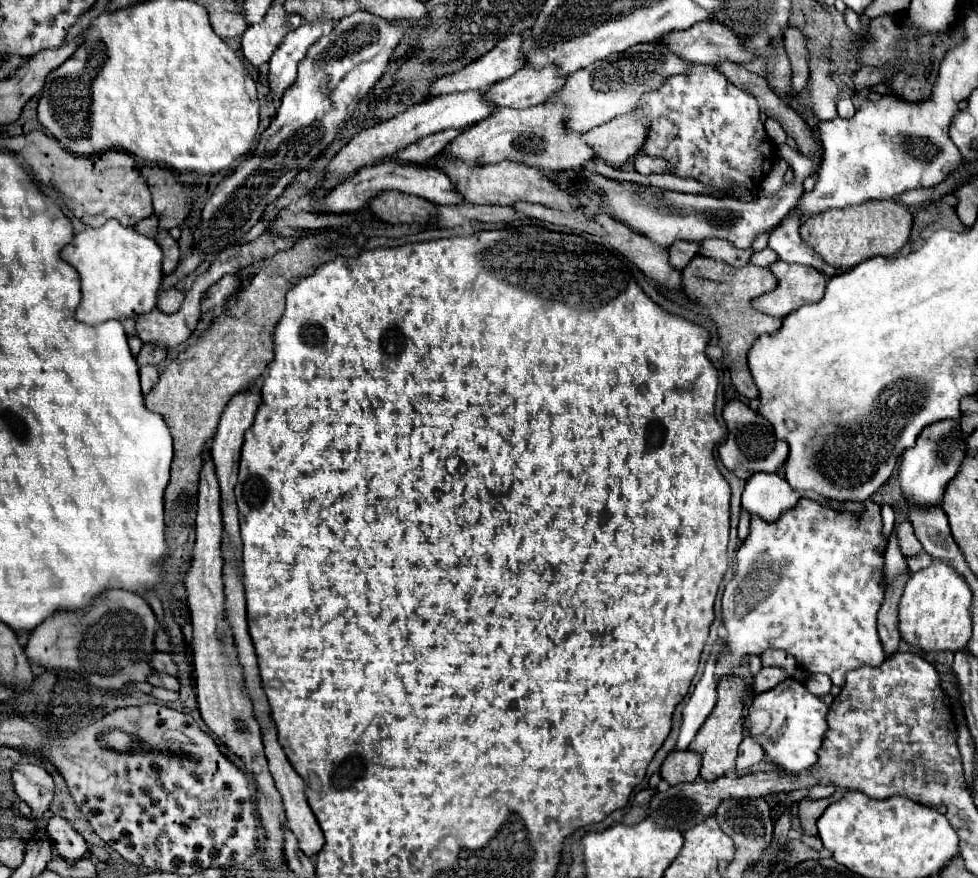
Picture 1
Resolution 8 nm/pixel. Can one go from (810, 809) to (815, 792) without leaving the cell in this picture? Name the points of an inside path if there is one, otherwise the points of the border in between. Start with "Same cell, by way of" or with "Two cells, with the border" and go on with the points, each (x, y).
Two cells, with the border (808, 797), (812, 799), (828, 798), (829, 796), (832, 796), (835, 793), (836, 788)

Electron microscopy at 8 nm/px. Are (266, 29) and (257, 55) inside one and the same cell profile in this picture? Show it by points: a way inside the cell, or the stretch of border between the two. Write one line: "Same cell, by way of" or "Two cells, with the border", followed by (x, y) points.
Same cell, by way of (262, 42)

